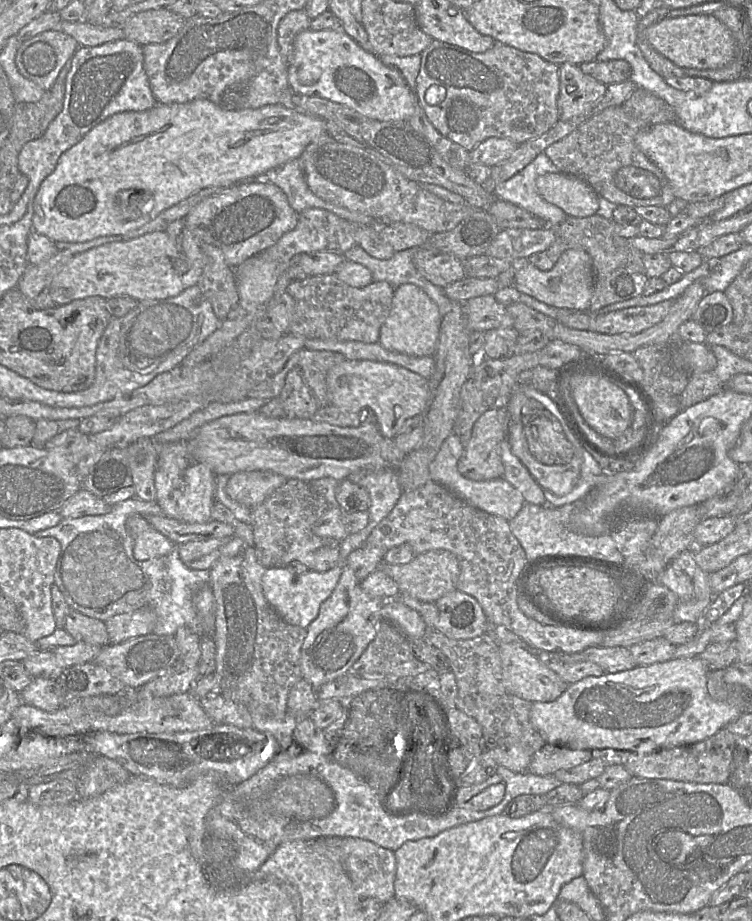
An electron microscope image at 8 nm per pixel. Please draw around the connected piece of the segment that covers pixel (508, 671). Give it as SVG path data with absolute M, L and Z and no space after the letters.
M509 642L500 643L499 652L503 684L511 694L529 702L549 702L556 700L567 688L568 684L556 672L544 665L532 650Z

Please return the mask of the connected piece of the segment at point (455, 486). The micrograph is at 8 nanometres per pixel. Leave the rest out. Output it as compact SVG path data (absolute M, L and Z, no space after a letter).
M451 433L444 440L438 454L429 466L430 479L447 488L470 506L502 517L507 521L512 520L525 504L522 494L503 477L485 481L474 481L464 477L457 468L463 451L464 446L461 440L456 434Z

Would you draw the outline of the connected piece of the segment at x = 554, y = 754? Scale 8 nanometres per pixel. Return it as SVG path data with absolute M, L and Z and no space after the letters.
M545 743L533 754L528 772L546 776L560 769L578 766L590 759L592 759L590 749L571 749L563 745Z

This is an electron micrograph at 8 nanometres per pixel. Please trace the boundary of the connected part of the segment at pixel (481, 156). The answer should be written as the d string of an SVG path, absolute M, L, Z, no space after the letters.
M491 137L469 151L469 166L481 164L493 167L509 158L518 145L508 138Z

